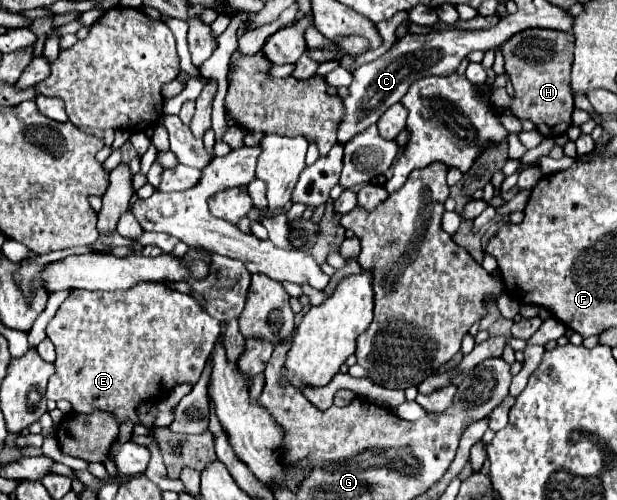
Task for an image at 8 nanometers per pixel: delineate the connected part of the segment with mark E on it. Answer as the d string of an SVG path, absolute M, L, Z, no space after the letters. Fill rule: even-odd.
M138 282L128 290L74 290L48 322L46 334L56 348L56 374L48 382L48 400L64 398L72 404L74 412L88 414L94 408L102 408L114 412L118 422L126 418L138 422L136 408L142 400L161 396L163 388L172 390L182 382L198 382L220 336L220 322L204 312L188 294L176 292L166 284Z

